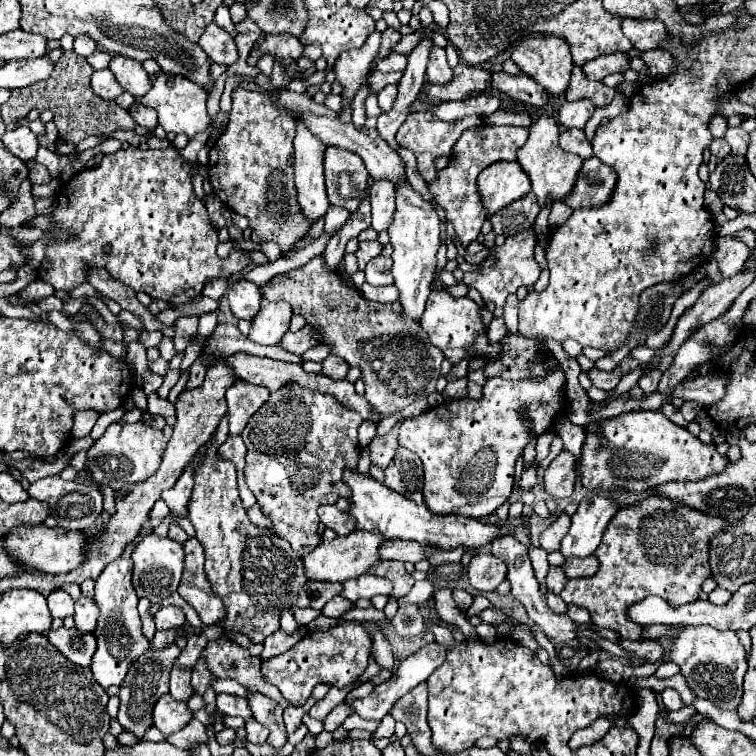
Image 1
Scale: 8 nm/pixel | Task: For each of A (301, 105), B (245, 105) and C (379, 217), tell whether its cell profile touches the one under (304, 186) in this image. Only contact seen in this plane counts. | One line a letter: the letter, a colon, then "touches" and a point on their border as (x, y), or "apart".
A: touches (311, 131)
B: touches (294, 174)
C: apart

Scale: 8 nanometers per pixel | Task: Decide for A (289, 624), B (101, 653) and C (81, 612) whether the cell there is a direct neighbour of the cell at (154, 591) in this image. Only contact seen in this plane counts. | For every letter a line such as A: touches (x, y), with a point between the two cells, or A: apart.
A: apart
B: touches (131, 572)
C: apart

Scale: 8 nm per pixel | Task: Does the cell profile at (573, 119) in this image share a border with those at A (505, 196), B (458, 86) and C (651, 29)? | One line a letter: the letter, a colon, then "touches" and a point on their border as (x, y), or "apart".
A: apart
B: apart
C: apart

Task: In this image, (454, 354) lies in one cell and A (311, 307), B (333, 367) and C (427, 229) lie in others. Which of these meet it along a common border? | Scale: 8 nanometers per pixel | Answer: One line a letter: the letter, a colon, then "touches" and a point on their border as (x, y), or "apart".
A: touches (430, 340)
B: apart
C: touches (425, 305)

